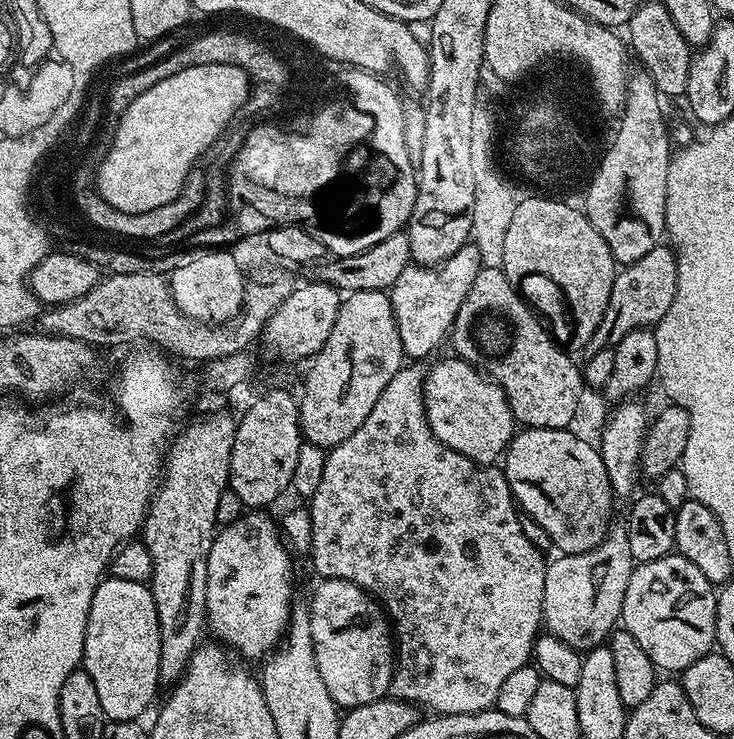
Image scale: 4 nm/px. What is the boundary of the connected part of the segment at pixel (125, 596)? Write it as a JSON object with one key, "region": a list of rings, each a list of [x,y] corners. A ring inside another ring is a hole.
{"region":[[[113,575],[101,580],[94,590],[90,614],[86,618],[82,668],[94,678],[98,699],[109,721],[139,721],[139,716],[151,706],[156,690],[161,687],[160,649],[158,611],[151,587]]]}

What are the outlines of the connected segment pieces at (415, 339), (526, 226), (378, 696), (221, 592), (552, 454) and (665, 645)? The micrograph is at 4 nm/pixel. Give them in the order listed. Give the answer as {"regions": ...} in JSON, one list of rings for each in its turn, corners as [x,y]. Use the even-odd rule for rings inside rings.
{"regions":[[[[469,242],[435,267],[411,263],[406,270],[402,270],[390,295],[394,318],[398,322],[398,338],[402,338],[402,350],[409,361],[423,361],[423,356],[430,355],[443,340],[445,343],[452,331],[454,318],[462,302],[466,302],[466,294],[470,286],[474,286],[474,278],[478,278],[481,267],[479,250]]],[[[529,195],[517,206],[506,229],[500,268],[511,282],[525,272],[547,273],[555,281],[565,295],[573,320],[574,334],[567,351],[583,353],[590,338],[594,338],[594,330],[598,330],[598,322],[602,322],[602,314],[606,314],[606,302],[610,302],[618,265],[602,234],[594,230],[579,207],[571,208],[560,200],[547,200],[544,197],[547,195],[538,195],[542,196]]],[[[321,579],[319,583],[320,585],[312,592],[312,604],[309,603],[307,609],[310,614],[310,634],[314,638],[314,658],[318,662],[318,674],[322,674],[322,682],[326,682],[326,690],[330,690],[330,698],[334,698],[336,705],[344,710],[357,708],[366,702],[385,699],[385,697],[389,695],[392,686],[392,673],[394,671],[394,636],[390,631],[390,621],[383,607],[354,582]]],[[[248,510],[234,522],[223,525],[213,538],[213,545],[210,547],[209,562],[206,566],[205,610],[207,612],[207,627],[210,630],[212,627],[213,634],[217,636],[213,637],[215,637],[221,645],[227,646],[237,657],[243,658],[245,661],[257,660],[257,662],[260,662],[272,655],[284,635],[285,628],[288,627],[288,618],[291,616],[294,607],[294,601],[292,601],[292,559],[294,559],[294,556],[288,545],[284,543],[284,538],[277,521],[275,519],[271,520],[271,518],[267,516],[268,514],[269,513],[264,510]]],[[[524,428],[508,444],[502,471],[519,511],[546,530],[561,553],[582,554],[604,541],[614,520],[614,497],[595,443],[587,444],[568,428]]],[[[669,554],[654,562],[636,564],[620,611],[623,631],[634,634],[638,646],[650,654],[650,662],[654,662],[657,669],[664,671],[665,668],[668,674],[683,673],[684,669],[698,662],[698,658],[713,651],[716,642],[716,593],[717,589],[708,581],[706,574],[701,574],[698,566],[685,556]]]]}

